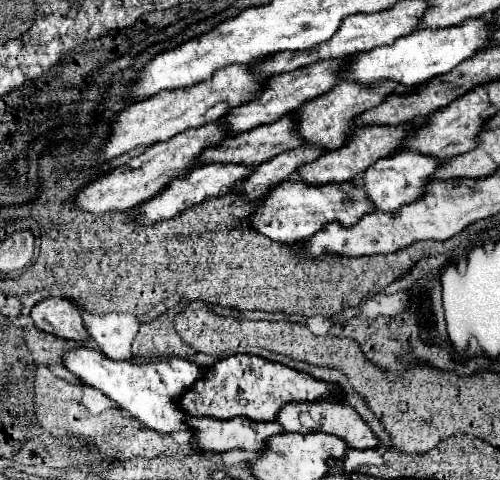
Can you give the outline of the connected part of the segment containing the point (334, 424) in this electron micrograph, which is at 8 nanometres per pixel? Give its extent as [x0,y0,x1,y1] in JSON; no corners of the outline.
[276,399,380,449]

